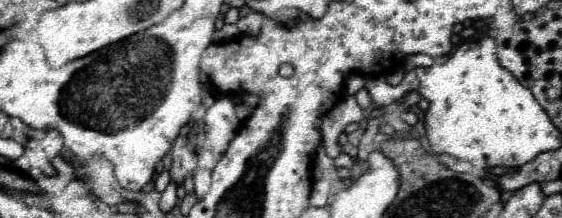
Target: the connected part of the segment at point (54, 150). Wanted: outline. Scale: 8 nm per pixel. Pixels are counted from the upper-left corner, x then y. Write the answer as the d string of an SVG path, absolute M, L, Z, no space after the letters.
M49 129L49 131L45 133L45 137L41 139L41 147L45 149L47 157L49 157L49 159L53 159L55 155L59 155L59 153L63 151L63 137L59 135L59 131Z

